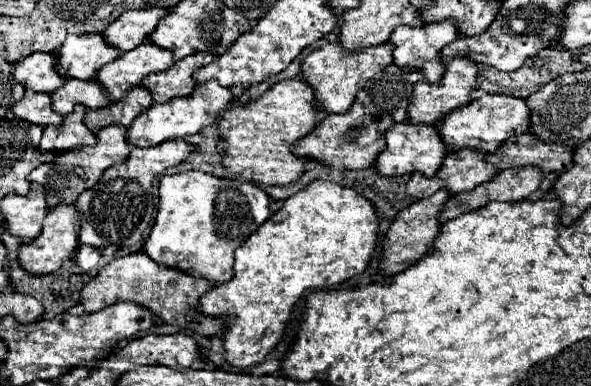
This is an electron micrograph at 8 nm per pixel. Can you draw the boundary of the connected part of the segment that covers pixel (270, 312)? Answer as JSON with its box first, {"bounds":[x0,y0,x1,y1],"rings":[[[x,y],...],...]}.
{"bounds":[198,181,378,367],"rings":[[[312,181],[306,189],[300,189],[290,199],[284,201],[282,209],[274,213],[256,233],[248,237],[234,253],[234,277],[228,283],[216,285],[202,295],[202,307],[198,311],[210,317],[218,317],[226,325],[224,333],[224,361],[232,367],[252,367],[264,361],[264,357],[274,349],[282,337],[292,309],[298,299],[314,289],[330,289],[344,283],[346,279],[360,275],[376,249],[378,217],[368,199],[352,189],[340,187],[330,181]]]}

